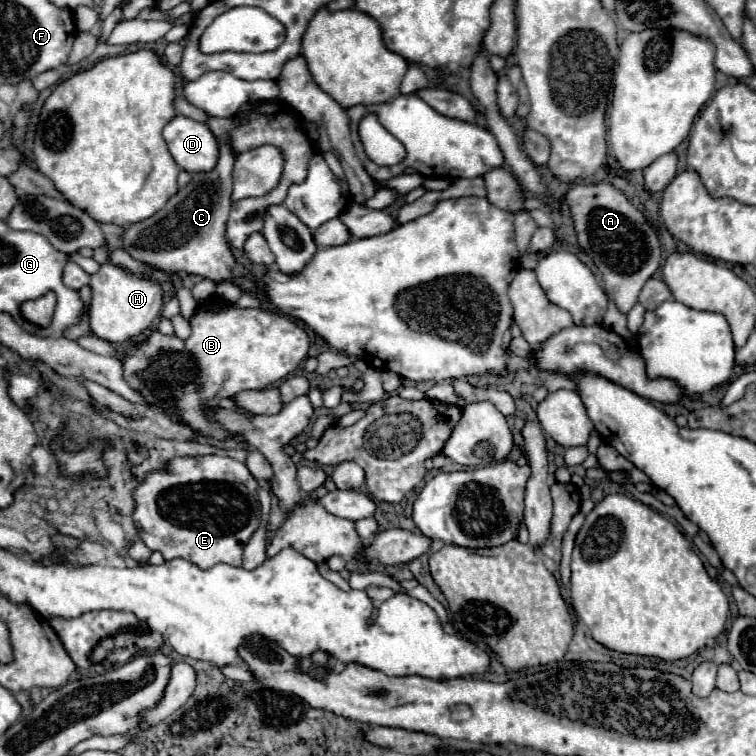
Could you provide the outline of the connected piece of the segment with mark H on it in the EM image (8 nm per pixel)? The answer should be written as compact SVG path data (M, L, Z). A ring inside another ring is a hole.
M103 263L89 281L93 303L89 307L89 327L91 333L109 343L125 343L133 335L143 333L161 313L163 297L161 285L143 277L129 277L115 265Z

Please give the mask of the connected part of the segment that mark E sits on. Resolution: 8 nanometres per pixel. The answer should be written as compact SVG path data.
M205 455L205 457L175 457L163 469L149 471L145 479L135 487L135 511L133 523L139 531L141 541L151 551L161 551L163 557L187 559L201 569L209 569L217 563L227 563L233 567L241 567L243 547L259 527L259 481L247 471L245 463L239 463L231 457Z

